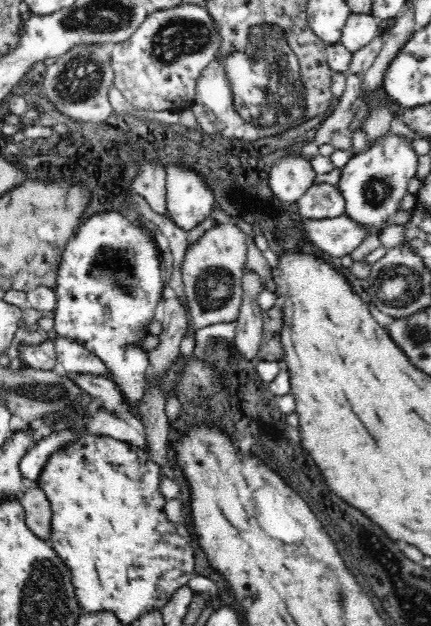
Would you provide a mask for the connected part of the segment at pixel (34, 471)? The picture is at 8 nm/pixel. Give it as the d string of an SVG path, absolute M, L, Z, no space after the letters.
M66 428L52 431L46 438L39 438L36 444L28 449L20 459L19 471L21 477L27 478L33 483L37 482L40 474L39 470L42 470L42 465L46 462L47 456L82 434L84 432L67 430Z

